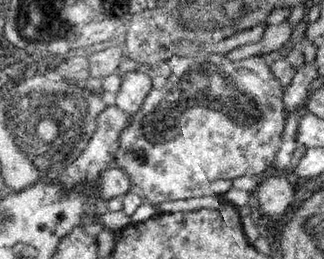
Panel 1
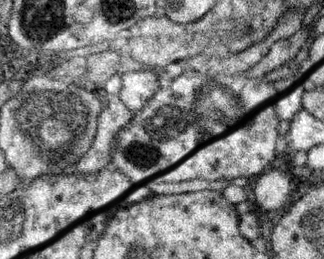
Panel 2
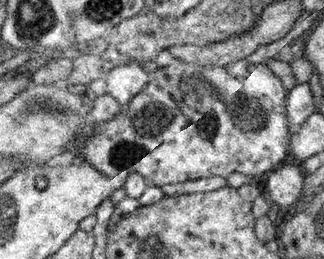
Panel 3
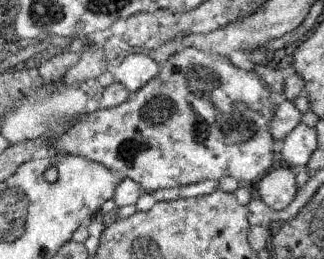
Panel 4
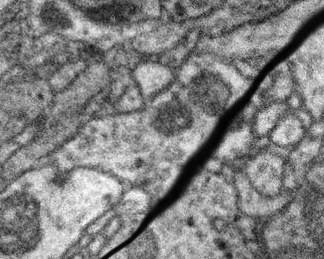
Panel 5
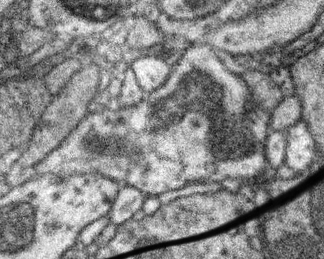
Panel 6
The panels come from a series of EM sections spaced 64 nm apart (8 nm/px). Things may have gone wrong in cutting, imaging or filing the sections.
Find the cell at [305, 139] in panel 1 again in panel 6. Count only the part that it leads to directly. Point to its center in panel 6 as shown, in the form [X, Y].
[301, 148]

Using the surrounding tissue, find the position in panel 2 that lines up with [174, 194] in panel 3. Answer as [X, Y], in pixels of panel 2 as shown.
[161, 191]

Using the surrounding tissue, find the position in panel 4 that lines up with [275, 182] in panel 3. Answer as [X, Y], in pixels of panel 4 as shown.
[268, 189]

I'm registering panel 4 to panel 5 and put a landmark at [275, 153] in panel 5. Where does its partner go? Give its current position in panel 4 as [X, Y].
[288, 166]

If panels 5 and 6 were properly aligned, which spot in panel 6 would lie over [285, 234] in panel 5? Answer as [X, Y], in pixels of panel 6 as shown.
[286, 227]

